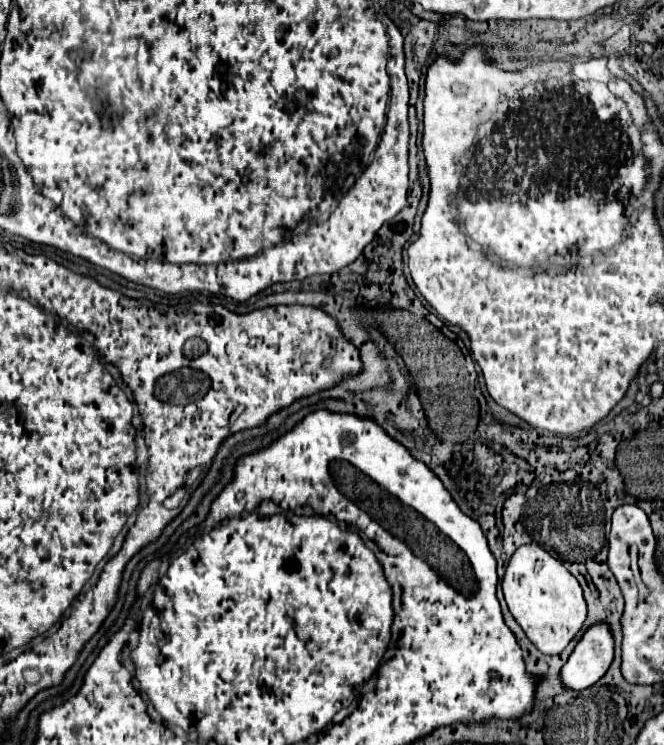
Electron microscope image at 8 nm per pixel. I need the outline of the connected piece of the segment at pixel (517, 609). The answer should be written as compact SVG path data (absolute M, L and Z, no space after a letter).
M537 543L523 545L515 551L508 563L502 589L510 613L524 629L530 643L544 655L560 655L586 621L588 609L578 581L566 571L562 561Z

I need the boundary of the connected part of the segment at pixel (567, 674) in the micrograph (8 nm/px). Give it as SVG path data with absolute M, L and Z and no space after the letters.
M592 625L580 639L568 658L568 663L560 669L560 681L564 689L582 691L592 687L610 667L614 659L614 641L608 625Z

